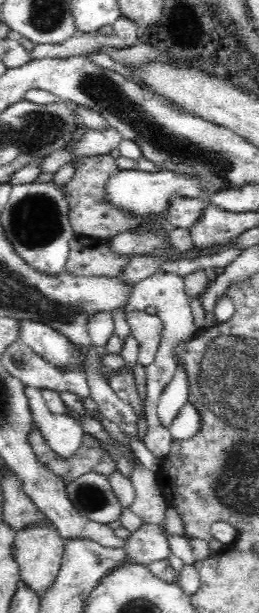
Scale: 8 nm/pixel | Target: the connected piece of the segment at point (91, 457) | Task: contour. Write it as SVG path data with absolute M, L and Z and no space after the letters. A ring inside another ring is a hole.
M35 424L29 440L33 444L33 452L37 454L37 459L52 470L57 477L60 477L65 485L89 472L110 477L114 471L118 471L115 462L102 448L92 432L85 432L82 435L82 443L80 443L78 451L68 460L58 457L54 450L46 445L44 436L35 427Z

